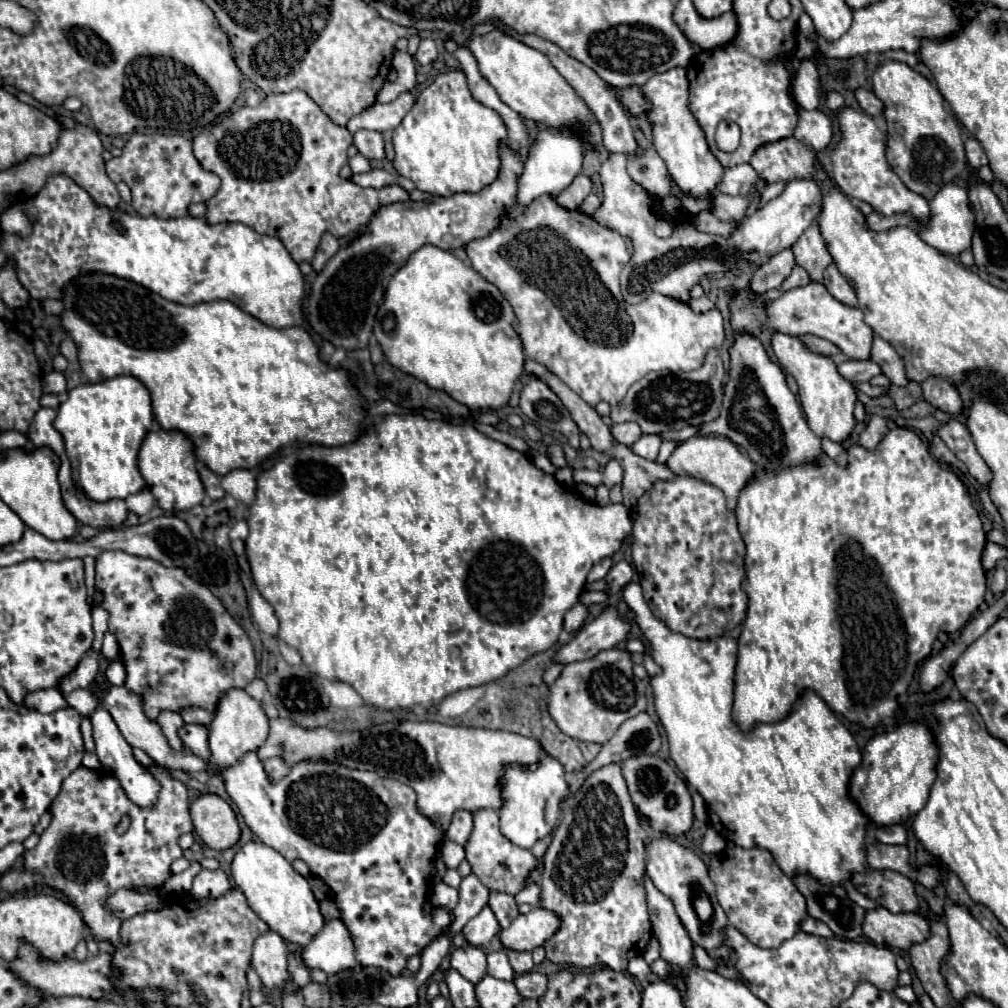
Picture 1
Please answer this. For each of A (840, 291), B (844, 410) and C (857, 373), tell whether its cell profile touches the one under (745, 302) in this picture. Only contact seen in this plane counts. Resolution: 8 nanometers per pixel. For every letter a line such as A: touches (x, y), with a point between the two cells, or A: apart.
A: touches (837, 299)
B: touches (786, 332)
C: touches (859, 360)

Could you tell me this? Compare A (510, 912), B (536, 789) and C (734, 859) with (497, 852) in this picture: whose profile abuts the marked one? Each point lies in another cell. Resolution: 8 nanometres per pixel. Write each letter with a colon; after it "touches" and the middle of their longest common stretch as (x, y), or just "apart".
A: touches (502, 891)
B: touches (507, 837)
C: apart

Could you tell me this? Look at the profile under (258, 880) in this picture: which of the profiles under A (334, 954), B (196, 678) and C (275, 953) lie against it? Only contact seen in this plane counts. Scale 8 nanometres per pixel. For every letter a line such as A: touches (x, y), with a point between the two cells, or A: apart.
A: touches (314, 935)
B: apart
C: touches (279, 935)

